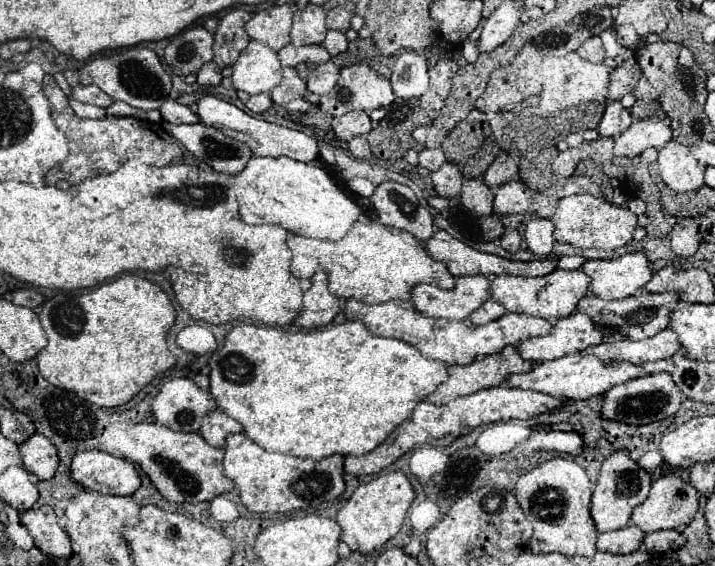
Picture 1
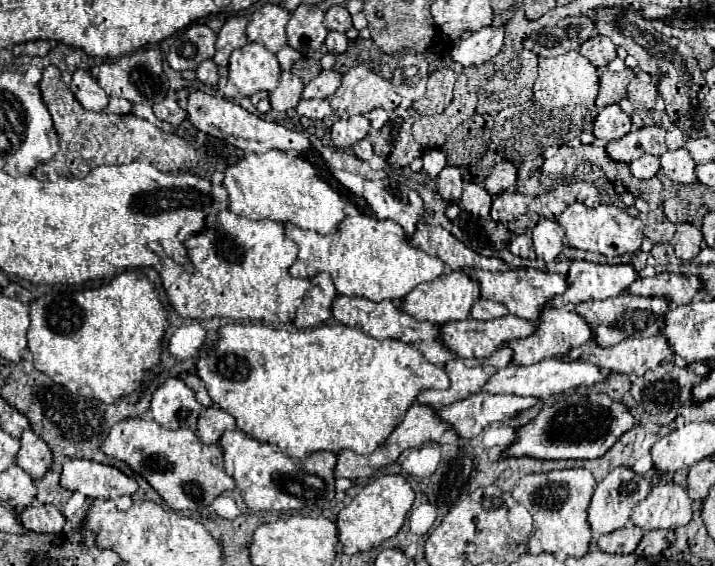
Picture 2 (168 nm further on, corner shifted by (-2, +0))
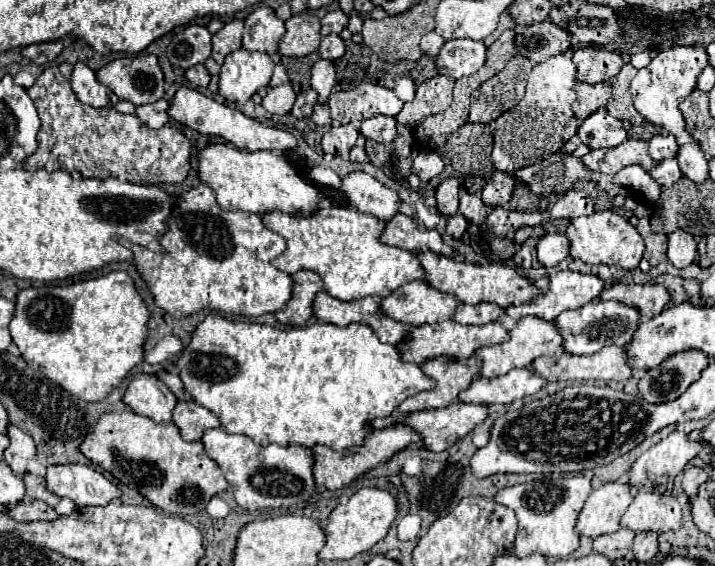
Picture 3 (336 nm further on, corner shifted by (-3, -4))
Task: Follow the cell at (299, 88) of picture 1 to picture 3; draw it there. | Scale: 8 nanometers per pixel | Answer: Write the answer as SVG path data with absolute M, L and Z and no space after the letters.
M281 84L277 88L269 88L267 96L263 98L261 106L269 112L269 114L275 114L275 116L283 116L287 112L291 112L293 108L293 102L295 102L295 92L291 88L291 84Z

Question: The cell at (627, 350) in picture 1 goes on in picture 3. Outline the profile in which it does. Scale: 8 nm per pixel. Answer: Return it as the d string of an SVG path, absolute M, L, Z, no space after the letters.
M605 346L591 356L555 354L543 356L529 366L531 372L539 372L547 382L555 380L627 380L631 368L627 366L627 354L621 346Z

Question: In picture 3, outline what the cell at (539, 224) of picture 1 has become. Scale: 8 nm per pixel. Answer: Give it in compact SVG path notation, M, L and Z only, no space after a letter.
M545 234L537 242L537 258L545 268L557 266L569 256L569 240L565 234Z

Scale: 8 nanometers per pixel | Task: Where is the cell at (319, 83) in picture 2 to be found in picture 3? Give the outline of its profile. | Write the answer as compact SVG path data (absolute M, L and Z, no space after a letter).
M311 88L311 90L307 90L307 92L303 92L303 94L297 96L291 114L293 114L295 118L309 118L315 104L317 104L317 92Z

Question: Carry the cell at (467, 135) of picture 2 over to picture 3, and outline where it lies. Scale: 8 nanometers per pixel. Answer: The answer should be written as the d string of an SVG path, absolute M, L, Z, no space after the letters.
M463 124L457 132L449 134L443 146L437 146L435 152L443 156L445 170L428 182L428 187L436 187L447 178L461 176L481 176L489 178L493 172L491 164L493 134L487 124Z

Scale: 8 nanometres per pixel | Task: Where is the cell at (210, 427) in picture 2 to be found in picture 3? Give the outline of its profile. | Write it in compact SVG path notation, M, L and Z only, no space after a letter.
M179 400L175 404L175 412L171 412L171 416L173 416L173 424L179 428L183 440L187 440L187 442L201 440L203 430L221 426L219 418L213 412L195 404L193 400L189 400L189 402Z

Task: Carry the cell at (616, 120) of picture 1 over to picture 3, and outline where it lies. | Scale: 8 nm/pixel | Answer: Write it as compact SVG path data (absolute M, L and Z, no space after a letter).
M599 108L591 116L587 116L579 126L577 136L589 148L611 148L627 140L623 124L611 114L607 114L605 108Z

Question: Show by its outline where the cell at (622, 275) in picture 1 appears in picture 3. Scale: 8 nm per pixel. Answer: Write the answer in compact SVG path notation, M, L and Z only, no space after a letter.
M561 270L555 276L549 276L549 290L535 296L535 300L519 306L505 308L505 314L511 320L519 320L521 316L539 316L541 320L555 320L561 312L571 308L581 308L589 300L601 294L605 282L597 276L579 274Z

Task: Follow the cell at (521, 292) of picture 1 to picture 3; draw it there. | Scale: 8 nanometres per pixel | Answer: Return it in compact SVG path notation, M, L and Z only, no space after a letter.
M417 252L417 258L425 270L425 282L439 292L457 296L457 300L463 304L493 302L499 304L501 308L507 308L525 304L533 300L537 294L541 294L529 278L519 276L513 268L501 264L467 264L463 260L439 256L435 252Z

